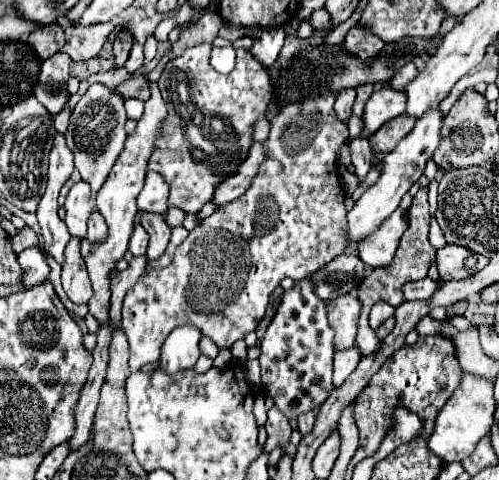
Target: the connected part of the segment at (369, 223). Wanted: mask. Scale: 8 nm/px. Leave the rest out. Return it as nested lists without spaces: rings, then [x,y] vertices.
[[[433,111],[433,115],[425,115],[425,119],[421,119],[421,123],[415,123],[415,129],[391,151],[385,155],[383,161],[383,169],[381,169],[381,177],[377,179],[375,185],[371,185],[355,203],[355,207],[347,213],[347,231],[349,231],[349,245],[359,243],[361,239],[365,239],[371,231],[375,231],[375,227],[381,225],[381,221],[385,217],[389,217],[397,207],[401,197],[409,191],[409,187],[413,183],[419,181],[419,177],[425,171],[427,161],[431,159],[433,151],[439,147],[441,135],[439,129],[443,125],[441,119],[441,111]]]

